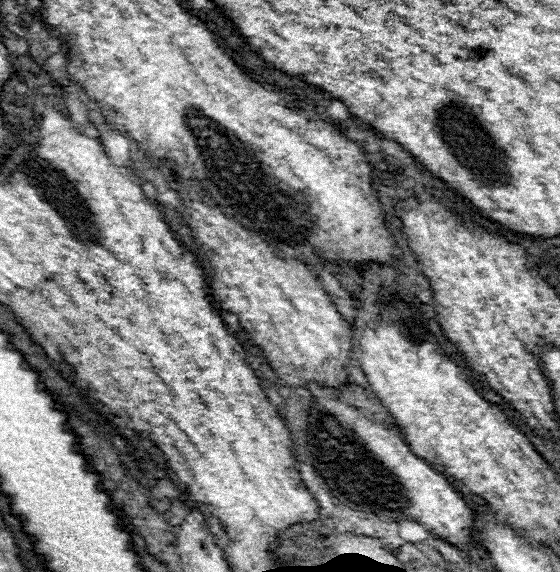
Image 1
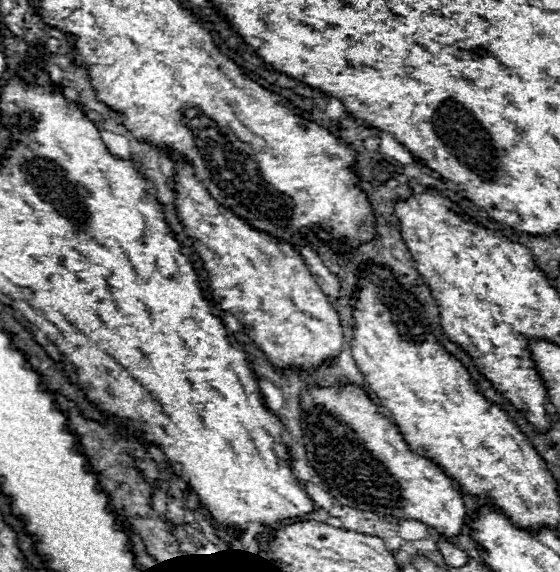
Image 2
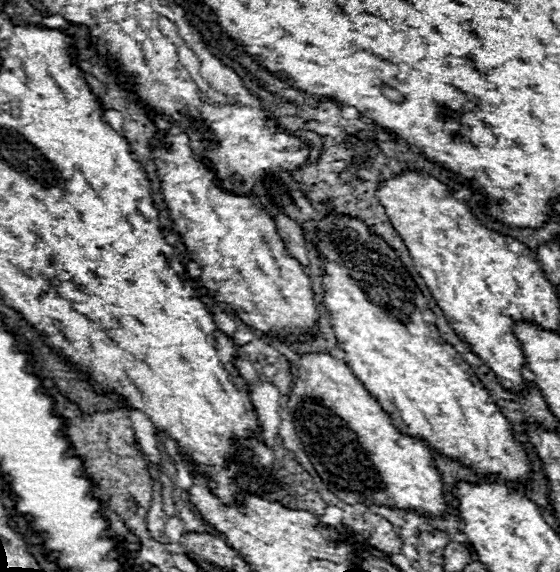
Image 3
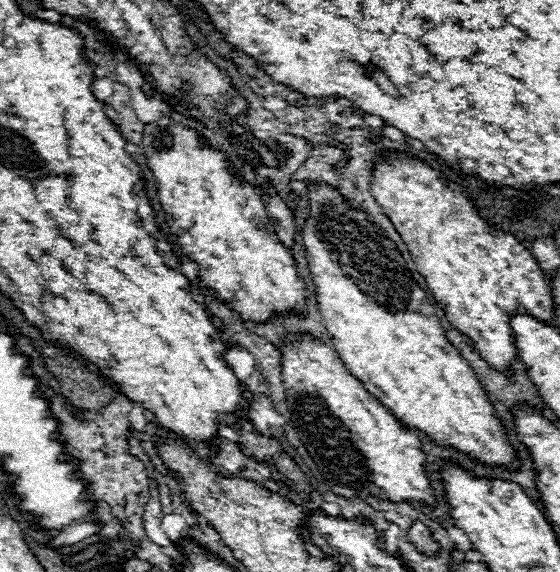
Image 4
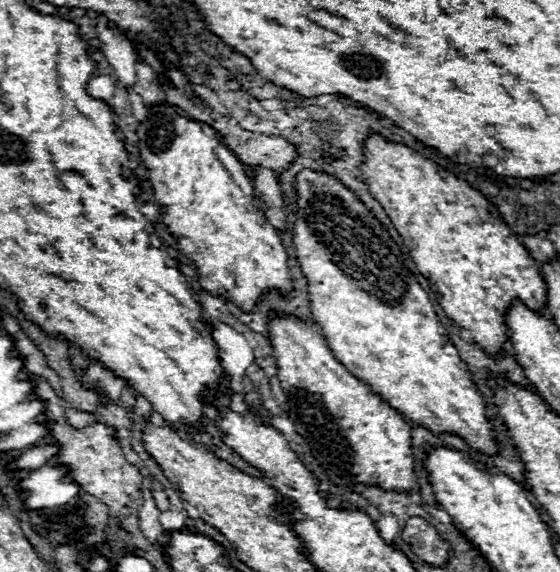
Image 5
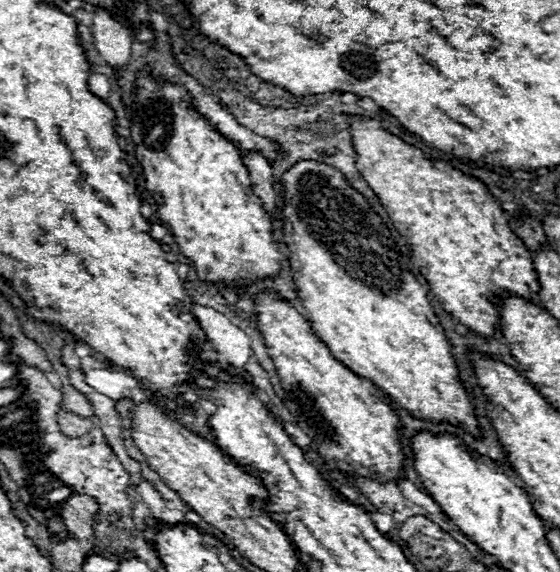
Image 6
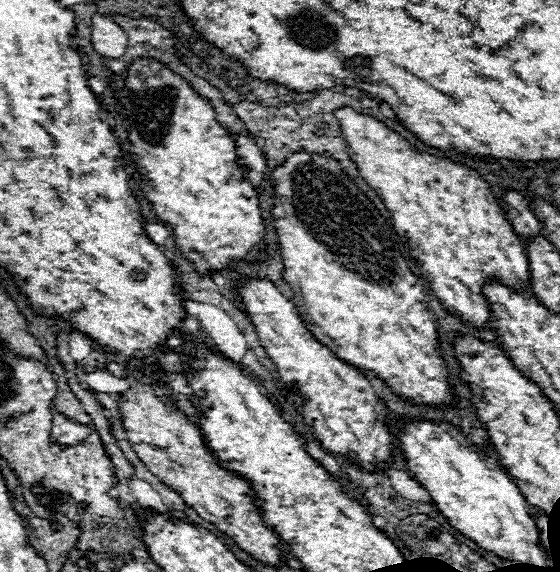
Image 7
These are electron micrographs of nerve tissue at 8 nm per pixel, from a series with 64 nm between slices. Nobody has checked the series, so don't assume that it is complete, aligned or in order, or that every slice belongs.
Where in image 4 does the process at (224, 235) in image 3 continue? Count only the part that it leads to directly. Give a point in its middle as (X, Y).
(220, 220)

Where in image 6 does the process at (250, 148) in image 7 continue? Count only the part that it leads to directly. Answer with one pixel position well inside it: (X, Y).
(261, 172)

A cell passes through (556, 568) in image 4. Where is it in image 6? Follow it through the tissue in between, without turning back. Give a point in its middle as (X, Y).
(487, 506)

